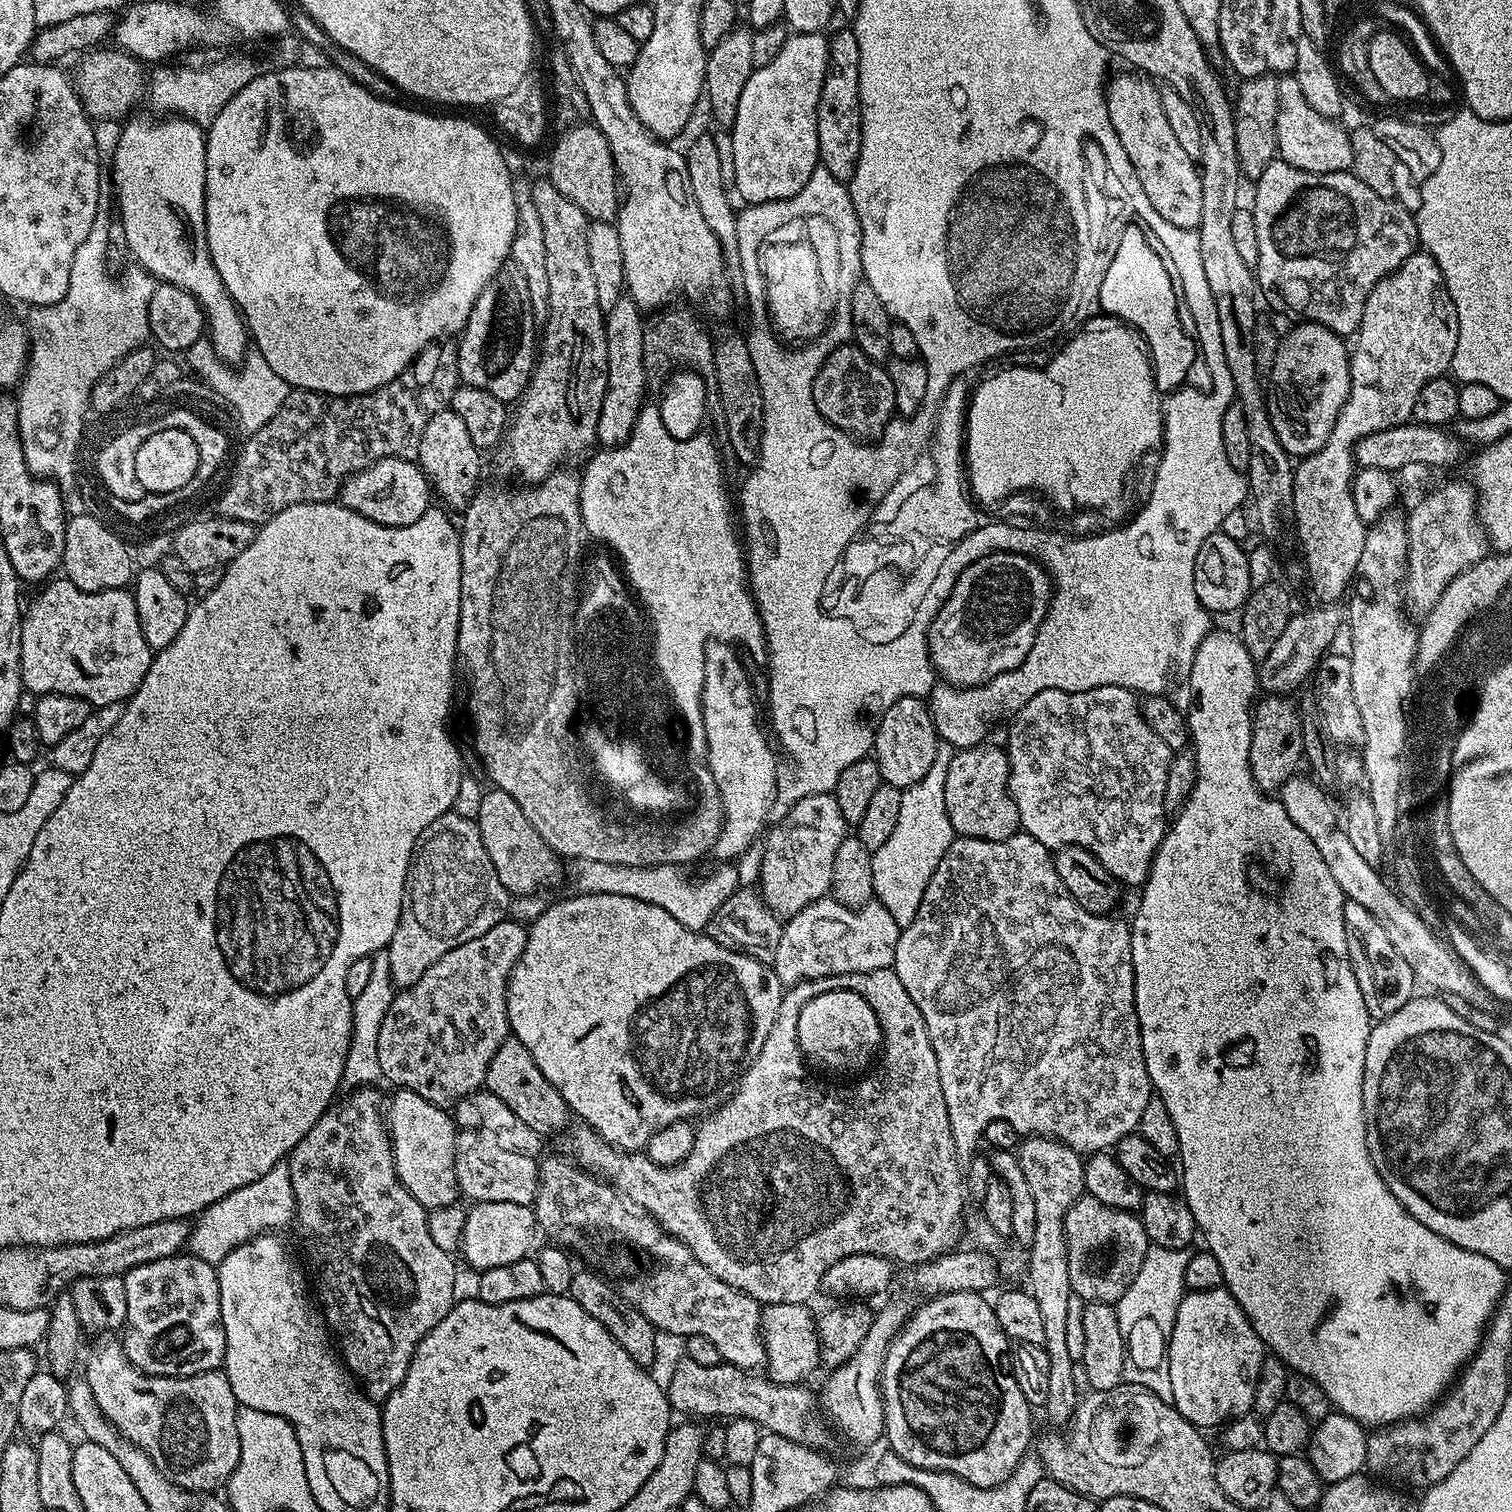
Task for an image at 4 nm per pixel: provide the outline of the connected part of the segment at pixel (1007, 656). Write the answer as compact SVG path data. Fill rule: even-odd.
M990 552L987 556L976 556L973 561L973 564L965 568L963 565L959 569L948 597L943 597L928 627L928 656L932 659L937 677L958 688L976 688L979 684L990 682L998 674L1014 670L1024 661L1026 654L1030 654L1030 646L1034 646L1038 626L1042 626L1044 615L1048 613L1054 591L1048 571L1028 556L1013 552Z

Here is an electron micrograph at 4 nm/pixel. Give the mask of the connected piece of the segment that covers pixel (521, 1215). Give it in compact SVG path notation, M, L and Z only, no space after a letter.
M478 1202L468 1211L461 1253L466 1258L465 1263L479 1272L494 1269L496 1266L509 1265L525 1259L533 1251L536 1232L538 1233L536 1214L531 1205L512 1202Z

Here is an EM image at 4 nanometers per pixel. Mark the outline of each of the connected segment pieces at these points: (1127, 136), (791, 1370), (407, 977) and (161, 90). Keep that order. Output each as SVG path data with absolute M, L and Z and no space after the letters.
M1113 75L1106 84L1108 113L1114 134L1118 134L1118 142L1122 142L1130 162L1134 162L1138 182L1142 182L1142 190L1146 190L1146 198L1150 198L1154 210L1158 210L1158 214L1173 226L1199 229L1202 222L1202 182L1197 161L1182 150L1168 125L1166 113L1162 110L1160 88L1143 75L1132 75L1136 76Z
M770 1304L767 1305L760 1313L760 1337L764 1339L764 1355L766 1357L767 1379L774 1381L775 1384L798 1384L807 1381L807 1376L815 1370L816 1367L821 1367L822 1364L822 1349L820 1347L820 1335L815 1332L817 1317L812 1316L811 1307L808 1304Z
M447 812L430 822L412 849L400 924L386 949L392 982L397 989L414 986L442 954L462 946L462 942L470 942L470 938L486 934L490 926L509 915L510 894L502 886L498 870L494 870L486 846L482 846L476 821L471 815L459 816L458 812Z
M228 56L225 60L220 60L217 64L208 64L205 68L162 68L166 66L160 66L156 73L151 73L150 76L150 92L152 88L152 96L156 99L156 104L161 108L159 111L164 114L175 114L178 116L183 116L186 120L193 120L195 124L199 124L201 126L207 126L214 122L214 118L218 118L218 114L222 114L222 106L226 106L226 102L230 102L230 98L234 98L234 94L238 94L249 84L253 78L258 74L258 68L256 68L256 64L251 60L248 56Z

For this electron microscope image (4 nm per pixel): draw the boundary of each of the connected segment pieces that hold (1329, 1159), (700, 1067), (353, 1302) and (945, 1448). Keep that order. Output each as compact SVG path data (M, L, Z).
M1213 630L1209 632L1208 637L1198 646L1198 650L1194 654L1194 662L1186 677L1186 683L1188 683L1188 692L1192 695L1192 705L1186 708L1186 716L1189 721L1196 720L1194 749L1196 751L1197 778L1193 789L1190 790L1188 800L1181 806L1180 811L1175 814L1172 820L1174 821L1173 824L1171 821L1167 825L1162 842L1152 856L1150 874L1142 885L1144 893L1140 896L1140 905L1136 908L1136 917L1130 920L1132 961L1134 962L1134 1002L1136 1003L1136 1013L1138 1014L1140 1037L1142 1038L1142 1054L1146 1062L1146 1074L1152 1083L1153 1093L1158 1094L1162 1102L1165 1103L1166 1111L1170 1114L1174 1129L1177 1130L1178 1146L1180 1147L1178 1153L1180 1164L1178 1163L1178 1168L1182 1173L1182 1198L1190 1206L1190 1214L1194 1214L1194 1222L1199 1235L1202 1240L1204 1236L1205 1242L1208 1243L1205 1244L1207 1251L1212 1252L1221 1266L1223 1287L1227 1288L1228 1293L1238 1302L1238 1306L1242 1306L1250 1326L1254 1326L1254 1330L1261 1342L1264 1343L1265 1349L1271 1355L1277 1356L1284 1361L1293 1373L1309 1376L1314 1382L1318 1382L1318 1386L1322 1386L1322 1390L1326 1390L1326 1398L1330 1398L1333 1409L1339 1410L1344 1416L1354 1418L1360 1424L1363 1424L1365 1429L1386 1428L1389 1424L1396 1424L1400 1420L1411 1420L1424 1415L1452 1387L1464 1365L1476 1355L1477 1350L1480 1348L1480 1339L1484 1337L1484 1329L1488 1327L1488 1320L1495 1312L1496 1304L1504 1293L1506 1287L1504 1276L1506 1276L1506 1272L1505 1269L1498 1266L1498 1262L1490 1262L1490 1258L1486 1258L1474 1250L1462 1250L1458 1246L1454 1246L1454 1242L1442 1238L1442 1234L1434 1234L1434 1230L1430 1230L1430 1226L1422 1226L1422 1222L1418 1222L1418 1218L1411 1216L1402 1206L1402 1202L1398 1202L1398 1198L1394 1198L1394 1194L1386 1186L1386 1182L1382 1182L1382 1174L1378 1174L1378 1170L1370 1158L1368 1139L1366 1138L1366 1114L1364 1113L1364 1103L1362 1102L1362 1082L1364 1081L1364 1067L1366 1066L1366 1042L1372 1033L1374 1021L1368 1015L1366 1002L1362 1002L1362 990L1358 990L1358 978L1354 978L1350 954L1346 950L1346 926L1344 925L1344 902L1346 897L1342 890L1339 889L1338 883L1334 882L1329 867L1322 862L1322 857L1318 854L1318 849L1314 846L1314 843L1310 842L1310 838L1290 820L1289 814L1283 808L1279 799L1261 792L1252 778L1248 759L1250 758L1250 738L1252 737L1252 714L1254 708L1252 695L1258 692L1258 676L1254 671L1253 658L1246 650L1244 643L1240 641L1239 635L1235 631L1219 632L1219 630Z
M572 894L569 900L560 900L557 904L549 903L544 911L535 920L531 921L528 928L528 937L526 938L526 950L522 950L522 958L518 958L518 962L508 979L508 1026L514 1039L522 1042L522 1046L526 1046L526 1050L530 1050L538 1070L542 1070L542 1074L546 1074L546 1078L556 1087L558 1094L562 1094L562 1098L568 1104L568 1111L573 1117L591 1125L600 1137L613 1144L620 1151L638 1152L647 1149L648 1139L658 1130L670 1126L670 1122L678 1122L679 1120L695 1121L697 1118L703 1118L715 1112L724 1103L725 1093L729 1091L728 1084L735 1085L744 1069L751 1066L758 1058L758 1054L762 1050L762 1042L766 1042L766 1034L770 1034L770 1026L774 1026L774 1018L778 1018L778 1006L784 993L785 989L771 966L758 962L752 956L735 952L718 942L714 942L714 938L710 938L703 931L690 931L686 926L682 926L682 922L678 922L672 915L666 914L666 910L662 910L662 906L654 906L650 902L638 902L638 898L622 898L618 894Z
M369 1086L349 1091L344 1101L341 1099L339 1103L324 1112L322 1118L314 1122L314 1126L310 1126L306 1138L302 1138L302 1142L298 1142L298 1146L294 1146L288 1153L286 1163L290 1170L290 1184L294 1186L296 1203L294 1229L296 1228L297 1234L300 1235L300 1244L308 1255L309 1266L312 1267L311 1279L314 1281L315 1299L322 1309L322 1315L329 1329L338 1341L338 1348L348 1371L359 1381L370 1399L383 1402L390 1394L394 1394L394 1390L398 1390L398 1386L402 1386L410 1370L410 1362L414 1358L416 1347L420 1345L422 1338L426 1338L426 1334L430 1334L430 1330L434 1330L434 1326L438 1326L438 1322L442 1322L442 1318L446 1318L446 1314L452 1309L454 1274L458 1264L457 1261L452 1261L455 1260L453 1253L440 1249L434 1242L434 1238L430 1236L429 1209L422 1207L418 1198L414 1198L414 1194L410 1194L410 1190L406 1190L406 1186L398 1178L396 1163L392 1157L392 1138L388 1135L386 1116L382 1111L382 1104L380 1108L380 1096L375 1092L376 1090L375 1087Z
M945 1292L943 1296L931 1297L921 1306L917 1312L913 1311L908 1319L904 1321L903 1328L900 1329L890 1346L886 1350L886 1358L882 1366L880 1375L880 1391L884 1398L884 1436L888 1440L887 1447L894 1454L905 1460L910 1466L918 1466L928 1470L938 1470L939 1472L953 1472L958 1478L970 1482L979 1488L993 1488L1010 1474L1022 1462L1022 1458L1029 1455L1032 1444L1032 1411L1033 1405L1026 1402L1018 1382L1006 1371L1006 1353L1010 1348L1010 1341L1007 1334L998 1326L995 1307L991 1303L984 1301L985 1297L978 1292Z

